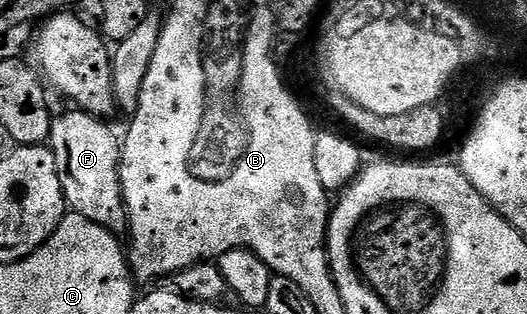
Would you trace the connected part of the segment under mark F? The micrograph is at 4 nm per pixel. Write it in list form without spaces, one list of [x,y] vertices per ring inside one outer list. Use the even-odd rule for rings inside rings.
[[[71,111],[53,119],[50,137],[65,205],[75,215],[90,218],[90,222],[110,232],[123,233],[128,227],[128,209],[124,206],[124,194],[120,190],[121,141],[104,125],[107,123],[103,119],[89,112]]]

